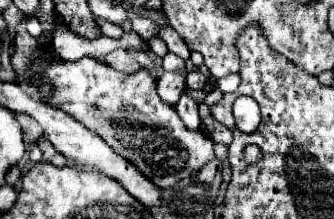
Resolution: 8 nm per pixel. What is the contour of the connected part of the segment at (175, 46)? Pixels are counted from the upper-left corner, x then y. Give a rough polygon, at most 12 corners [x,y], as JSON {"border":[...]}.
{"border":[[168,25],[160,27],[162,39],[168,49],[190,59],[190,51],[184,45],[184,39]]}

